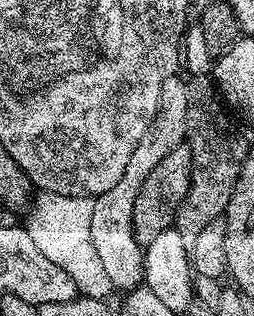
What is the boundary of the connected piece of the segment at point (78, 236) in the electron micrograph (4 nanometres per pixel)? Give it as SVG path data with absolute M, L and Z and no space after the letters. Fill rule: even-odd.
M43 191L33 200L29 208L30 220L24 223L26 231L34 237L36 249L52 261L52 265L60 265L72 281L76 281L79 292L88 299L109 300L116 289L108 273L104 273L104 265L100 265L100 256L96 253L96 245L92 245L92 209L94 199L84 195L61 195L51 191Z

